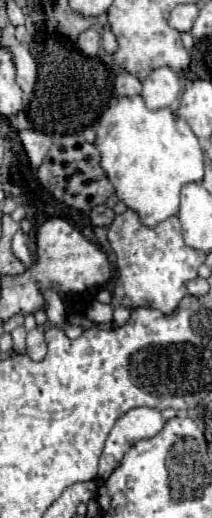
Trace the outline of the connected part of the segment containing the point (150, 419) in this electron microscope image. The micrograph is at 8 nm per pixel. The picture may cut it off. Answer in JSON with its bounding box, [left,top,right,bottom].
[99,408,165,480]

